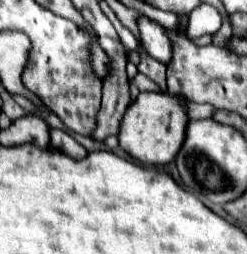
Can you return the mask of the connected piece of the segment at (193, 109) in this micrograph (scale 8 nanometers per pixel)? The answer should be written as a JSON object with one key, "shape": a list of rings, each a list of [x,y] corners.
{"shape":[[[187,101],[185,109],[187,109],[189,119],[209,119],[209,115],[215,111],[209,105],[199,105],[199,103],[193,103],[193,101]]]}

